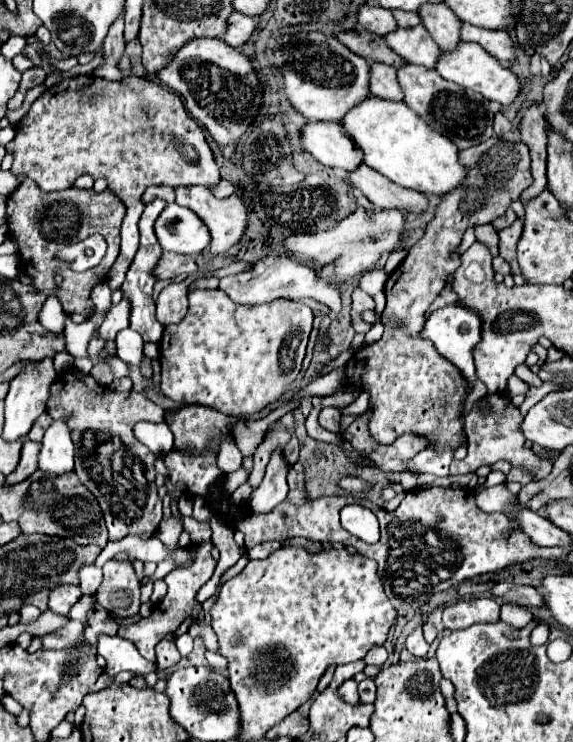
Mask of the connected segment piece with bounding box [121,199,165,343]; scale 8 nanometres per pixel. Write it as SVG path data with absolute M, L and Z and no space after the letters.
M155 199L155 201L151 201L151 203L145 207L145 211L143 211L143 215L141 215L141 221L139 221L139 229L141 229L141 231L139 231L139 233L141 233L139 251L137 251L137 255L135 255L129 271L127 271L127 277L125 277L123 285L121 285L123 297L131 303L131 317L129 317L131 325L129 325L129 327L131 327L133 331L137 331L137 333L143 337L143 341L155 341L155 343L161 339L163 325L157 321L157 317L155 317L155 303L151 301L153 283L157 281L157 277L153 275L153 271L155 271L155 267L157 267L157 263L159 263L159 259L161 259L161 247L159 247L159 243L157 243L157 237L155 237L155 231L153 231L153 223L155 223L155 219L159 217L159 213L163 211L163 207L165 207L165 203L163 203L161 199Z

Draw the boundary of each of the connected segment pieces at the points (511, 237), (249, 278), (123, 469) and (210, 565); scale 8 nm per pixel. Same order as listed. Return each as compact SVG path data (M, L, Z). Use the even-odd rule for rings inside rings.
M519 217L515 219L515 223L511 227L503 229L499 235L499 255L511 265L513 275L519 275L519 263L515 259L515 243L517 243L519 235L521 235L521 219Z
M285 253L267 255L263 259L253 261L253 265L247 273L223 277L221 283L219 283L219 289L223 289L235 303L245 303L245 305L251 305L251 303L257 305L257 303L267 303L267 301L285 297L285 299L293 299L293 301L315 299L315 301L327 305L331 311L340 311L341 309L341 299L339 299L337 285L319 281L313 267L289 259Z
M65 371L63 381L57 379L49 387L47 415L67 419L71 439L75 443L75 475L95 495L109 529L109 541L121 541L127 535L149 539L159 527L163 511L155 487L153 461L155 455L133 435L137 421L161 423L165 411L141 393L111 393L91 375Z
M201 543L195 547L195 561L191 567L177 567L173 569L167 577L165 577L165 583L167 583L167 595L163 597L161 603L157 603L157 617L147 617L147 619L139 619L137 623L131 623L131 625L121 625L117 635L119 637L125 637L129 641L135 643L135 647L139 649L139 653L151 661L151 651L153 647L165 639L165 637L171 637L171 641L175 641L179 635L187 633L187 629L195 623L197 615L203 611L201 609L201 603L195 599L197 591L207 583L207 579L213 575L213 569L217 565L217 559L211 557L211 543Z

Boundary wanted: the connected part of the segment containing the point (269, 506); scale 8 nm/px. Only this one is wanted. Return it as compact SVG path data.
M275 449L261 485L249 497L249 509L251 511L269 513L279 503L283 503L283 499L287 497L287 491L289 491L287 471L289 471L289 465L283 461L281 449Z

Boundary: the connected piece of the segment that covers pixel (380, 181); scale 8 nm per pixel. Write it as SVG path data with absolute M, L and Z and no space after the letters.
M365 163L355 167L355 171L349 171L347 181L351 187L357 187L375 207L383 209L397 207L415 213L421 213L427 207L427 199L423 193L391 183L387 177L375 173Z

